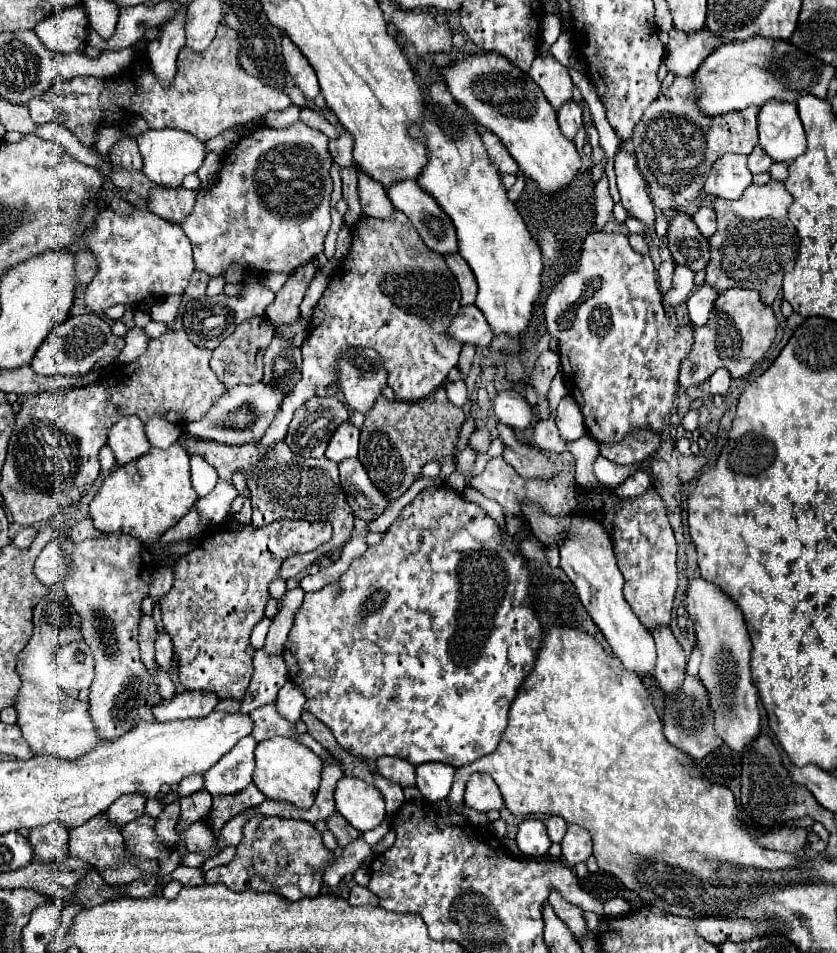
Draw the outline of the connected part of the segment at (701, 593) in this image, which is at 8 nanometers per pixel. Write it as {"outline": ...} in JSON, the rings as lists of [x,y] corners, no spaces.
{"outline":[[[693,578],[687,588],[687,616],[693,620],[697,648],[701,650],[699,678],[709,694],[709,706],[715,712],[715,732],[735,752],[745,752],[759,734],[757,688],[751,684],[749,656],[751,640],[741,610],[715,584]]]}

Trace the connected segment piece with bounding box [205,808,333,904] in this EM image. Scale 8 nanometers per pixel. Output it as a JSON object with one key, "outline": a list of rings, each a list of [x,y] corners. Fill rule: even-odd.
{"outline":[[[247,808],[247,812],[249,812],[249,818],[243,826],[243,838],[241,838],[241,842],[235,850],[235,858],[225,866],[217,866],[211,872],[207,872],[205,884],[225,884],[229,890],[235,890],[235,892],[245,892],[245,890],[277,892],[289,904],[303,900],[303,898],[315,898],[321,892],[321,870],[325,870],[325,866],[333,860],[333,852],[325,848],[321,832],[315,826],[311,826],[309,822],[303,822],[303,820],[263,816],[263,814],[257,812],[257,808]],[[301,878],[305,878],[305,892],[299,884]]]}

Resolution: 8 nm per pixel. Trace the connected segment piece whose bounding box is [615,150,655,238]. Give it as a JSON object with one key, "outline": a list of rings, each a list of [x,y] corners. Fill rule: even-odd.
{"outline":[[[619,150],[615,156],[615,174],[621,204],[635,220],[643,224],[643,236],[649,238],[655,232],[655,208],[645,190],[645,180],[639,174],[637,160],[625,150]]]}

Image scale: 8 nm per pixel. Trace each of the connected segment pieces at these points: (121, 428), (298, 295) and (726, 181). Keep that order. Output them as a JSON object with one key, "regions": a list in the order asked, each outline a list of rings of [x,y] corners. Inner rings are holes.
{"regions":[[[[123,416],[119,422],[115,422],[109,428],[107,446],[113,450],[119,466],[137,460],[151,450],[143,432],[143,422],[137,416]]],[[[309,262],[305,266],[299,266],[285,286],[277,292],[275,300],[267,308],[267,318],[271,320],[273,326],[283,326],[283,324],[295,324],[301,320],[301,302],[305,298],[305,292],[315,276],[315,262]]],[[[723,154],[709,172],[709,178],[703,186],[705,194],[715,198],[737,200],[751,184],[751,172],[747,170],[747,158],[739,154]]]]}

